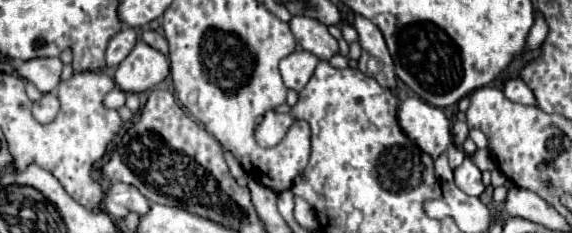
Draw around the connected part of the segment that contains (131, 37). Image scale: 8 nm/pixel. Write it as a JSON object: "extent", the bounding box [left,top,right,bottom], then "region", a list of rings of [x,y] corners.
{"extent":[105,27,137,67],"region":[[[131,27],[121,29],[121,31],[109,41],[109,47],[107,47],[107,53],[105,53],[107,67],[117,67],[117,65],[131,53],[131,49],[135,47],[135,43],[137,43],[137,33],[135,33],[135,29],[131,29]]]}

